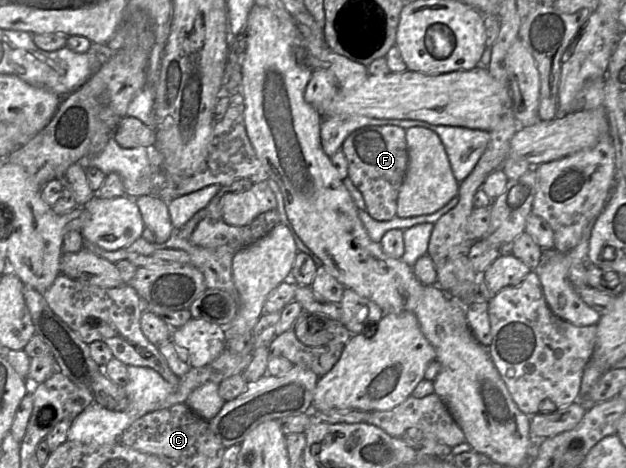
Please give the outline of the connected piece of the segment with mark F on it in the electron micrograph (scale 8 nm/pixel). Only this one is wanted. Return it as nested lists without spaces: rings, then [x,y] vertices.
[[[394,125],[364,126],[345,139],[341,150],[348,163],[348,178],[362,194],[368,214],[377,221],[393,219],[409,163],[406,130]]]

